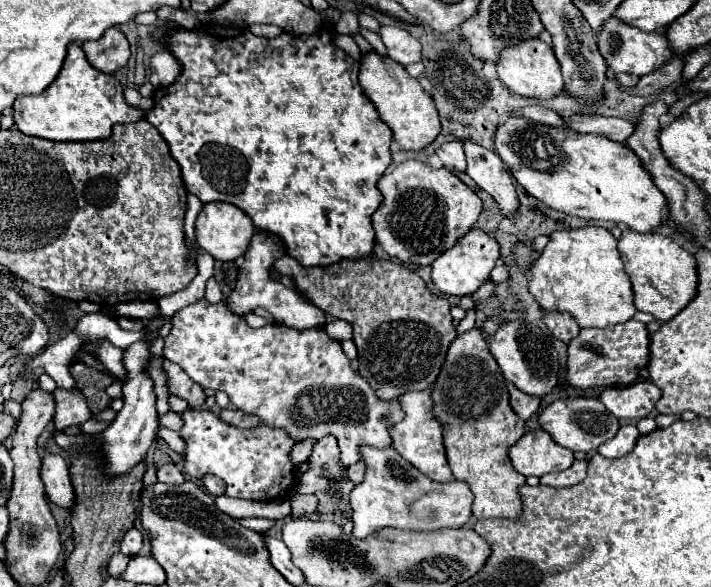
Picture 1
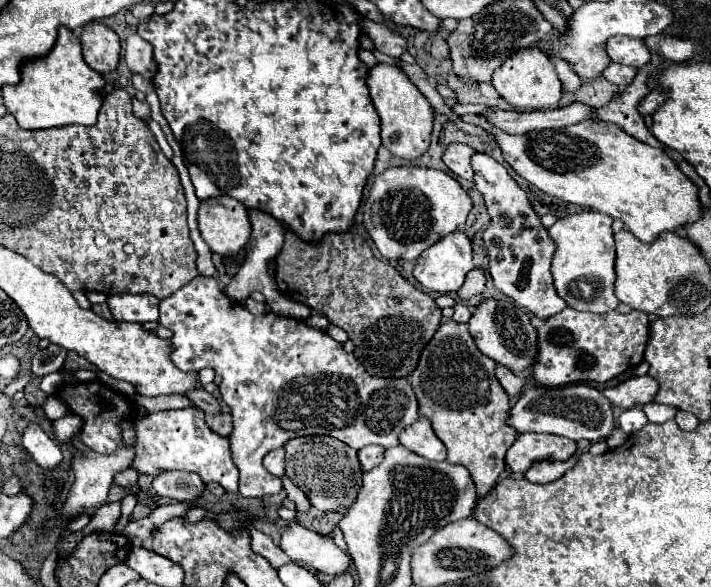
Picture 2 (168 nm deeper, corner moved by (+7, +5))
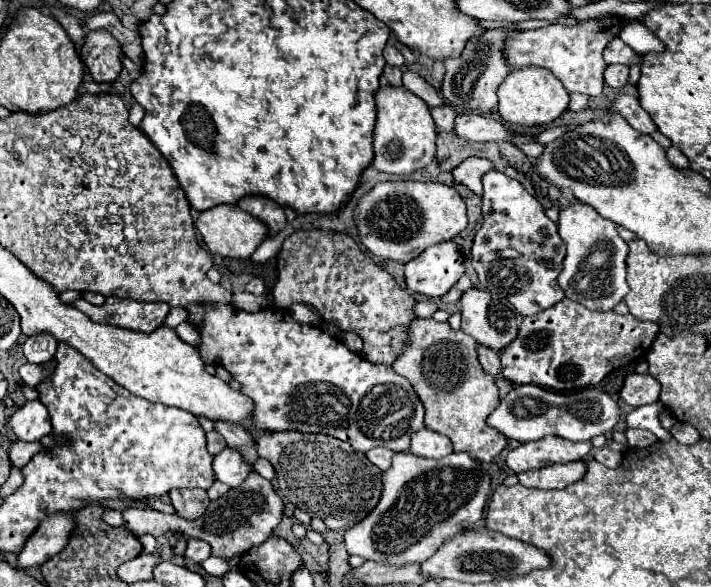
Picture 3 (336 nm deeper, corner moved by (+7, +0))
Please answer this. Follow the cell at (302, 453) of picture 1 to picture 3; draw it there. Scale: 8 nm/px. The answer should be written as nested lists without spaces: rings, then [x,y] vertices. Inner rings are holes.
[[[257,459],[257,461],[255,461],[255,471],[257,471],[261,477],[265,477],[267,481],[273,481],[273,479],[275,479],[275,469],[273,469],[273,465],[271,465],[267,459]]]

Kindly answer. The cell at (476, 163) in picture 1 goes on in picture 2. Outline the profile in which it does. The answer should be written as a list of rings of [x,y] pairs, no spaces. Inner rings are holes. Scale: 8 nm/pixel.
[[[477,152],[473,156],[475,188],[483,194],[487,212],[491,216],[489,228],[483,232],[483,246],[489,256],[489,274],[495,288],[519,302],[537,318],[549,318],[561,312],[567,304],[557,294],[551,278],[551,260],[555,254],[555,242],[543,228],[541,218],[535,214],[525,190],[507,174],[507,170],[489,154]]]

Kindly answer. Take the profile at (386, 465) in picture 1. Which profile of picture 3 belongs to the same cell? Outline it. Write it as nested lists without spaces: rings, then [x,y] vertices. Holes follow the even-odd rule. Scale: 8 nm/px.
[[[409,451],[393,455],[393,465],[383,473],[383,489],[377,507],[357,525],[345,531],[345,549],[349,555],[359,555],[365,561],[387,563],[393,567],[423,563],[437,547],[457,531],[473,527],[483,517],[483,507],[491,491],[491,479],[483,465],[469,459],[465,453],[451,453],[445,459],[423,459]]]

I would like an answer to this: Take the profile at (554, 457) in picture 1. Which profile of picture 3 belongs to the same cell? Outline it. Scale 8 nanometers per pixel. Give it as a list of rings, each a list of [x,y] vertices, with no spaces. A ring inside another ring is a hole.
[[[543,437],[539,441],[529,441],[509,451],[507,467],[513,473],[523,473],[543,465],[579,461],[579,459],[585,459],[589,453],[591,453],[589,441],[573,443],[561,437]]]

